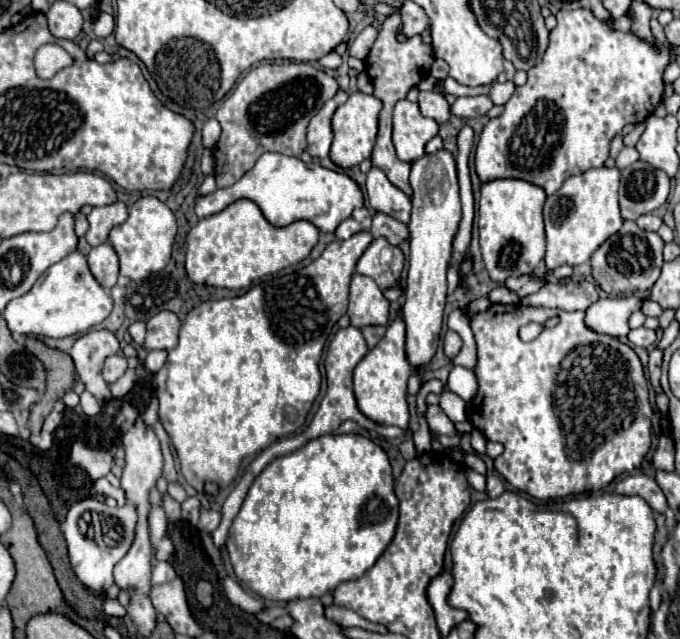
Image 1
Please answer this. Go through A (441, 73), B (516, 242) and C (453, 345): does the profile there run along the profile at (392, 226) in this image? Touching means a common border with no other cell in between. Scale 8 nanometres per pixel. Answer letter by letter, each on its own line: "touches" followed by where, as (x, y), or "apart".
A: apart
B: apart
C: apart

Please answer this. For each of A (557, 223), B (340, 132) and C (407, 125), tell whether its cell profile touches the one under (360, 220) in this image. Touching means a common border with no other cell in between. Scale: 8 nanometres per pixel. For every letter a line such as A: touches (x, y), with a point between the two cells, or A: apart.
A: apart
B: apart
C: apart

